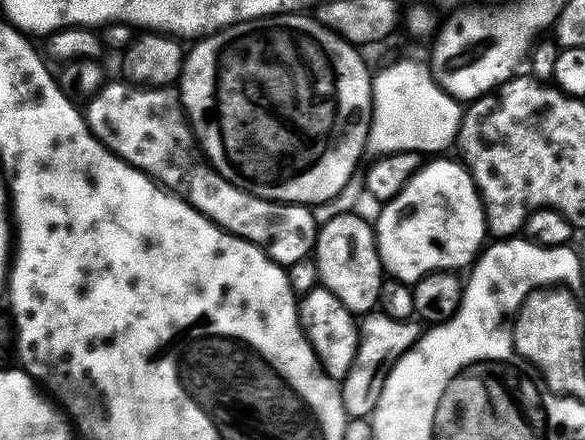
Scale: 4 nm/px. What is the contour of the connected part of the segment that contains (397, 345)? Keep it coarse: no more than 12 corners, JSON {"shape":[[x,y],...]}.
{"shape":[[415,320],[359,322],[342,383],[349,418],[375,413],[392,368],[418,344]]}

